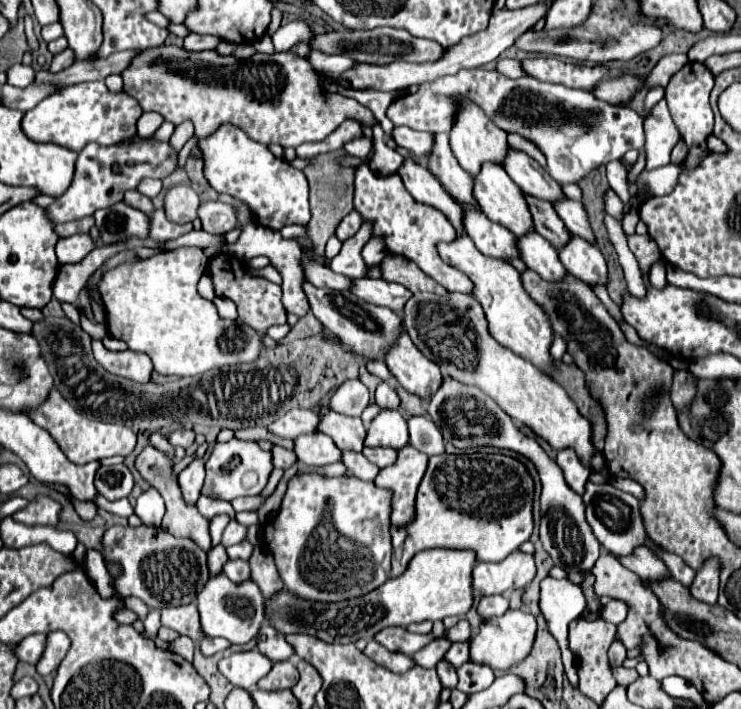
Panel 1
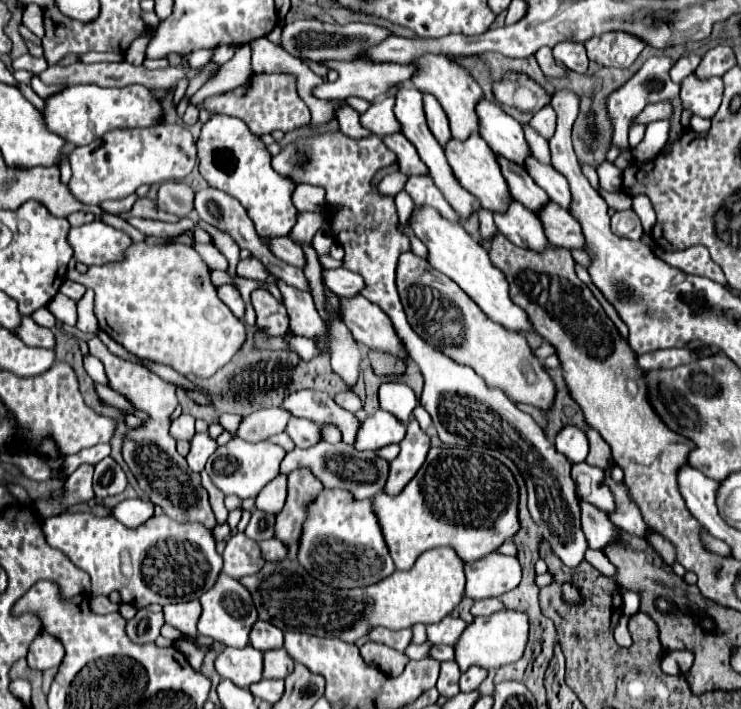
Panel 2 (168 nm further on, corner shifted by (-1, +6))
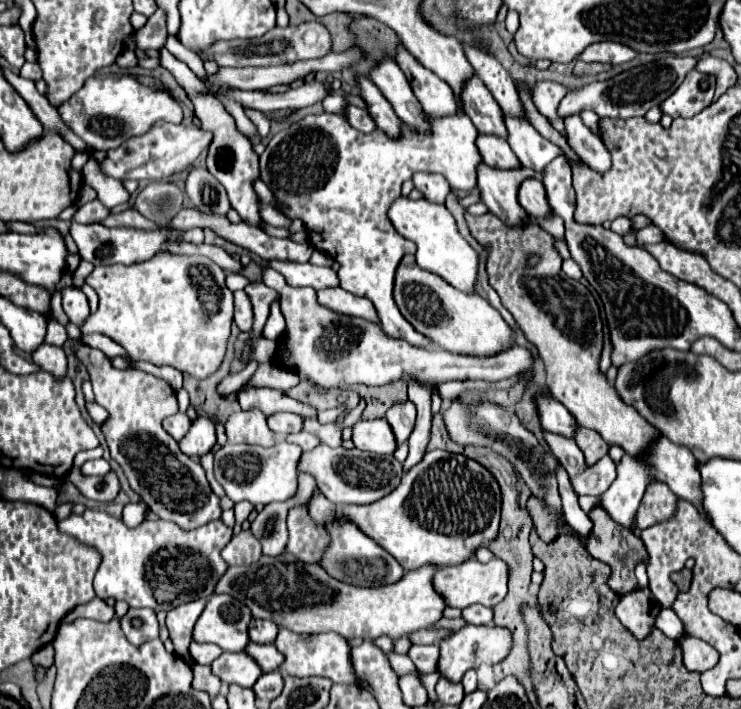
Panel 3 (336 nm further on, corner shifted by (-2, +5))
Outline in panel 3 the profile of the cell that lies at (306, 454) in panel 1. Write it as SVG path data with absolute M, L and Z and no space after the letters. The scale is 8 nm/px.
M276 414L276 416L270 416L268 420L268 426L276 432L276 434L294 434L294 432L300 432L302 430L302 416L296 416L296 414Z

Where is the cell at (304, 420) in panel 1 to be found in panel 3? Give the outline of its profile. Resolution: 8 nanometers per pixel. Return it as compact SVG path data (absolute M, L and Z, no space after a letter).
M250 410L250 412L238 412L228 418L226 436L230 444L260 444L260 446L272 446L276 444L276 434L268 428L268 416L262 412Z

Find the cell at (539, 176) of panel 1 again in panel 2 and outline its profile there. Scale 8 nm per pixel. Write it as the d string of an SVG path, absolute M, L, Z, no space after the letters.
M481 99L475 111L479 117L479 133L483 135L487 145L505 159L517 165L525 165L529 145L525 141L519 121L507 115L495 101L487 99Z

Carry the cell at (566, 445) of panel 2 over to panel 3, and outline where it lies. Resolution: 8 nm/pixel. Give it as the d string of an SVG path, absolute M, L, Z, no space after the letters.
M538 396L538 412L540 412L540 422L546 432L564 436L564 438L574 438L578 424L574 416L556 400Z

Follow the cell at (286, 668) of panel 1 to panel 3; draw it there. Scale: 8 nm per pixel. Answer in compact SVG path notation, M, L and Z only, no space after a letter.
M250 642L248 648L246 648L246 652L248 652L254 660L258 660L262 672L274 672L274 670L278 670L278 668L282 666L282 662L284 662L284 654L282 654L280 650L276 650L274 644L262 646L262 644L252 644L252 642Z

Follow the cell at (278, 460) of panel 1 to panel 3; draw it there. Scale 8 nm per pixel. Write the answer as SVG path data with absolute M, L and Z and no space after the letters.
M318 444L314 450L304 452L298 460L298 472L306 472L314 476L318 490L334 502L338 508L346 504L370 504L384 498L392 492L402 480L402 464L392 456L378 456L372 452L364 452L358 448L330 448L326 444Z

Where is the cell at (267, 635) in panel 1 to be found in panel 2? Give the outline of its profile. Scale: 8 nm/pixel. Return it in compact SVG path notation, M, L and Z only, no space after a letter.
M257 621L255 627L251 629L249 641L259 651L279 649L279 647L283 647L283 631L267 621Z

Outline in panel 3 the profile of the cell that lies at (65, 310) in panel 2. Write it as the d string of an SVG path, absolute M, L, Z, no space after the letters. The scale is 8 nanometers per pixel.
M158 252L150 260L132 266L96 266L86 278L98 296L100 304L82 324L82 336L100 332L126 348L132 360L146 360L156 366L174 366L194 378L212 376L226 356L230 330L232 330L232 292L224 284L226 272L206 256L178 256L172 252Z

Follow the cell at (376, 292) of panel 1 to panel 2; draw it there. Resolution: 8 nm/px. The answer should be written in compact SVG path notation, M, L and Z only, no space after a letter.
M325 269L323 283L339 297L353 297L363 289L363 277L347 269Z

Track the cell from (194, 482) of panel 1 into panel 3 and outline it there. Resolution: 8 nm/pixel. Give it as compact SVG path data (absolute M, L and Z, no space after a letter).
M198 416L188 434L182 438L180 448L184 454L188 456L204 456L208 452L212 452L212 448L216 446L216 430L214 430L214 422L206 416Z

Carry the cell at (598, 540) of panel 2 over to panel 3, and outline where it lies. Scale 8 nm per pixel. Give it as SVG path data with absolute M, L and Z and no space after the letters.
M560 468L558 472L558 480L560 480L560 496L562 496L562 504L564 504L564 518L568 522L568 526L580 536L580 538L588 538L592 532L592 520L588 518L588 514L580 508L578 504L578 494L574 492L568 474Z

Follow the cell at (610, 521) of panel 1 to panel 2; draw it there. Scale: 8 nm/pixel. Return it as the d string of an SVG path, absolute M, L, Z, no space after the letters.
M573 463L573 481L577 485L577 495L599 507L601 511L609 513L615 509L613 495L605 485L605 471L587 463Z

